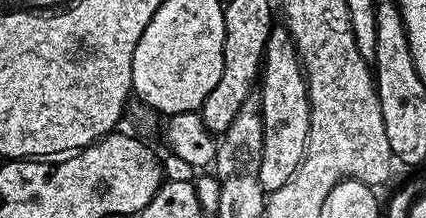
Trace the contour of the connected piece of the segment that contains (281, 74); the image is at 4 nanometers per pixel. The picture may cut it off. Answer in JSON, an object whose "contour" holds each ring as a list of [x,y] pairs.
{"contour":[[[276,26],[270,31],[270,37],[266,43],[266,55],[262,58],[260,99],[264,126],[264,150],[260,158],[260,186],[273,190],[284,186],[284,182],[288,182],[292,174],[296,174],[304,158],[310,121],[306,73],[302,71],[302,62],[298,59],[294,39],[285,26]]]}

